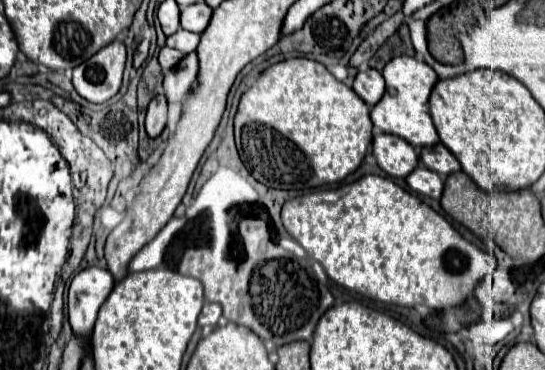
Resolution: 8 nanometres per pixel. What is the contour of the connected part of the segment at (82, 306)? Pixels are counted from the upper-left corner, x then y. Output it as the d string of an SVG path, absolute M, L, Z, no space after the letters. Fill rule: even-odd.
M90 266L72 278L68 288L68 318L74 334L90 336L98 308L114 288L114 278L106 268Z

